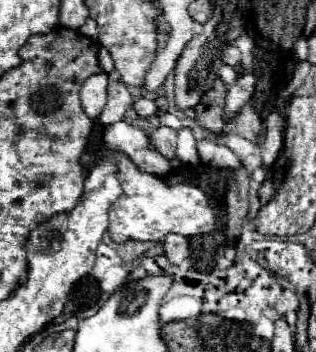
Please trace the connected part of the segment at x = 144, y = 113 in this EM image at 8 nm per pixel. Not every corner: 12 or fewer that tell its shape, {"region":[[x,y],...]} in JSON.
{"region":[[140,97],[134,103],[134,111],[140,117],[152,117],[156,103]]}

